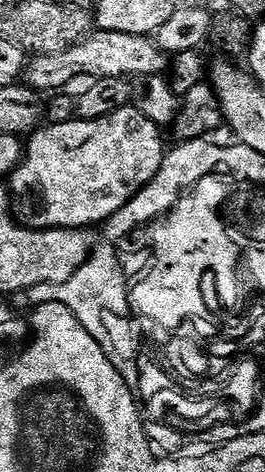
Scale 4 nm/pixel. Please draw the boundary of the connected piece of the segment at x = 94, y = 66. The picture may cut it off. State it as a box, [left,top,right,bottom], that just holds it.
[24,31,168,91]

